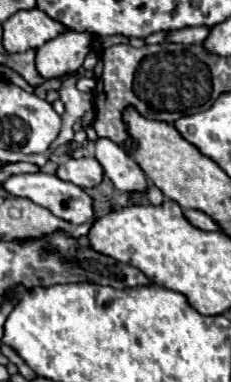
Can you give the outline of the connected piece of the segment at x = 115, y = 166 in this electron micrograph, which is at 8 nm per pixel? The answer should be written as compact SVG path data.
M97 137L95 141L95 159L103 167L105 175L113 181L113 185L125 193L145 191L147 177L141 167L133 161L133 157L111 139Z

